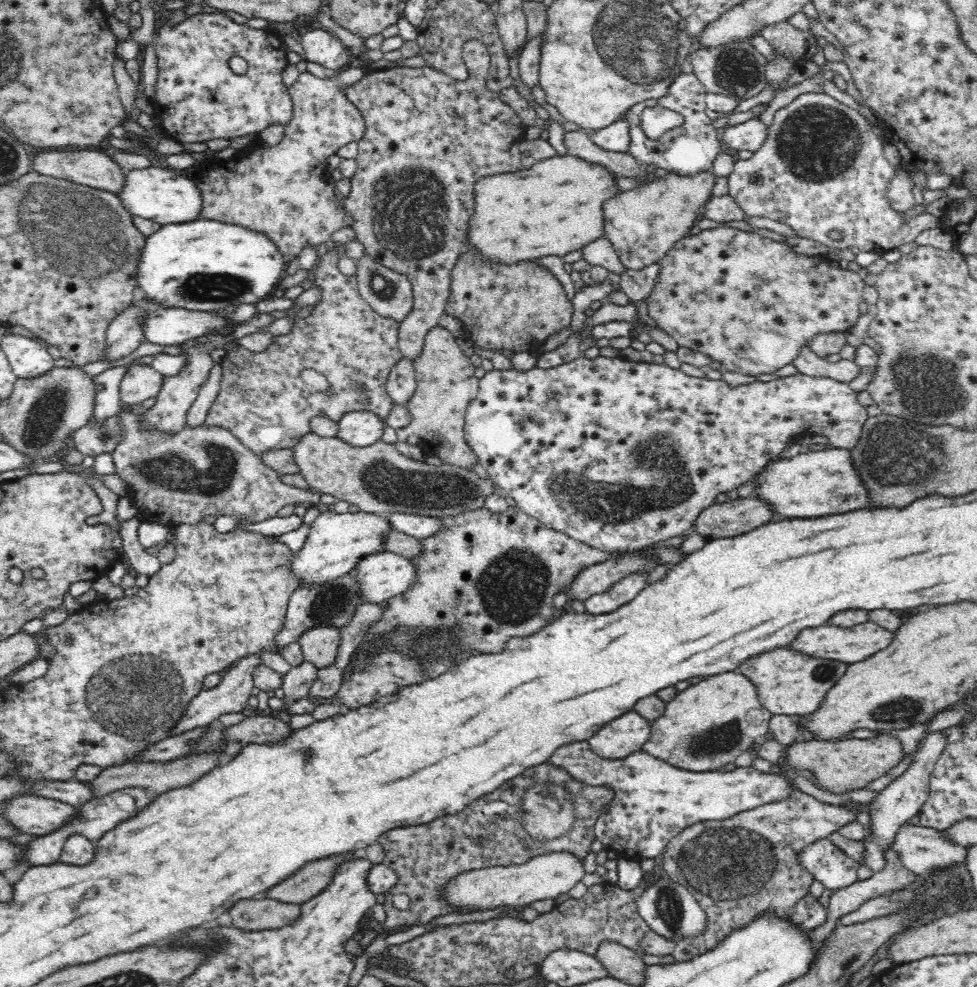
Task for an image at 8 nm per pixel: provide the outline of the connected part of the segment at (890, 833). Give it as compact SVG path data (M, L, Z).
M940 731L929 734L924 740L907 771L896 778L884 790L880 791L868 804L870 815L870 833L862 840L865 846L863 859L858 860L860 866L870 867L872 874L880 872L886 862L886 852L892 850L892 845L898 831L903 824L908 824L912 816L919 814L922 805L927 801L929 794L930 770L934 768L934 762L942 754L946 746L946 735Z

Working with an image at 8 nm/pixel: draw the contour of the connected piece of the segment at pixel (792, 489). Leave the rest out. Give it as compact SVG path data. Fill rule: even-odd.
M827 447L820 451L806 451L791 459L771 461L758 474L753 494L770 503L779 518L818 518L828 514L842 514L870 504L870 494L860 480L851 459L851 451Z

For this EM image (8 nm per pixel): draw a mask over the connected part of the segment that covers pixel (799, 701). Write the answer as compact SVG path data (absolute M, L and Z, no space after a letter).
M776 648L760 656L750 657L738 668L738 672L752 681L756 687L760 705L772 715L812 716L822 708L828 691L845 675L848 663L839 660L822 660L822 657L806 657L790 648Z

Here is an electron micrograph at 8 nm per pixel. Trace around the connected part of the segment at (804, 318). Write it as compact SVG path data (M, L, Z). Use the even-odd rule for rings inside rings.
M720 224L717 228L702 230L696 236L686 235L674 247L662 257L659 262L660 270L656 284L647 298L647 310L649 316L654 318L659 324L659 328L666 331L680 347L692 349L708 355L710 360L721 364L721 371L740 373L747 376L758 377L759 375L775 374L782 367L793 362L799 352L812 342L812 339L819 334L831 332L848 332L857 322L862 313L860 306L864 303L862 294L864 294L865 283L858 273L830 265L830 262L821 255L806 255L796 253L789 244L770 240L766 236L760 236L756 232L747 232Z

